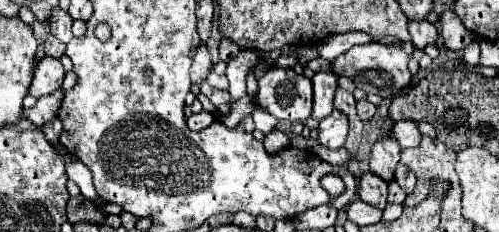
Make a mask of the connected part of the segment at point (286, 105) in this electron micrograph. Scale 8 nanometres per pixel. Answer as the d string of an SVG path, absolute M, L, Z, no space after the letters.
M269 67L259 79L259 95L255 97L255 103L277 119L305 121L311 117L313 107L311 89L311 81L305 75L297 75L293 69Z

